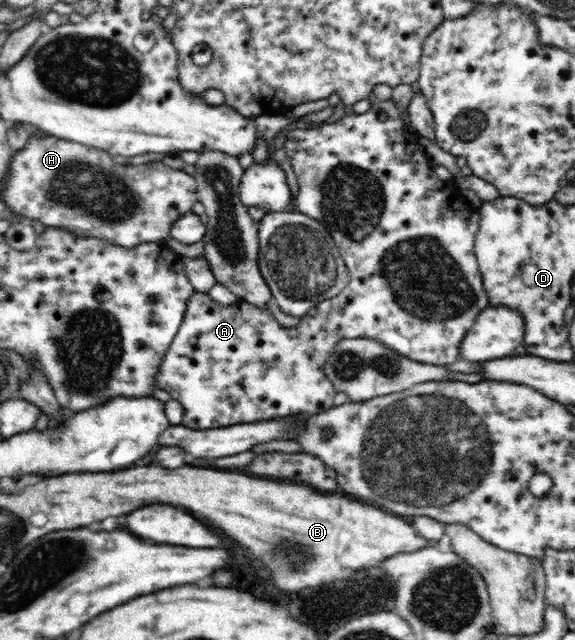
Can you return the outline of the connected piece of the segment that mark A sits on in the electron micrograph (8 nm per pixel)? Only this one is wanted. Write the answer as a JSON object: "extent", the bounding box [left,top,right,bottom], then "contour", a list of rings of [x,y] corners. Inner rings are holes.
{"extent":[156,100,491,430],"contour":[[[371,100],[372,106],[368,111],[358,114],[348,109],[347,113],[340,120],[325,124],[322,127],[309,127],[307,129],[293,129],[288,131],[284,148],[287,152],[287,160],[296,175],[299,193],[297,195],[296,210],[304,213],[314,220],[320,221],[332,235],[334,243],[340,251],[340,255],[348,267],[348,284],[338,296],[328,298],[318,304],[318,313],[315,316],[303,316],[301,323],[297,327],[282,327],[274,318],[274,315],[266,309],[258,309],[244,300],[236,300],[234,305],[224,307],[210,298],[208,294],[194,292],[188,302],[186,312],[184,312],[182,324],[168,346],[164,360],[160,362],[158,374],[156,374],[156,388],[164,389],[172,399],[178,401],[184,407],[184,418],[182,425],[192,430],[208,430],[210,428],[224,428],[234,424],[252,423],[260,420],[274,419],[276,417],[286,417],[291,415],[313,415],[333,407],[334,396],[337,388],[329,381],[326,373],[323,372],[324,363],[332,354],[334,346],[344,339],[374,339],[382,343],[385,347],[400,352],[402,356],[414,360],[414,362],[424,362],[424,364],[434,364],[443,366],[452,364],[460,356],[460,344],[464,336],[475,323],[476,317],[486,308],[491,307],[488,295],[482,284],[479,264],[473,251],[476,232],[480,228],[480,215],[470,206],[462,201],[460,189],[453,180],[442,181],[434,168],[424,166],[424,164],[410,164],[406,156],[406,146],[410,140],[406,138],[406,130],[402,126],[401,113],[394,101],[382,102]],[[386,112],[386,120],[380,119],[380,114]]]}

